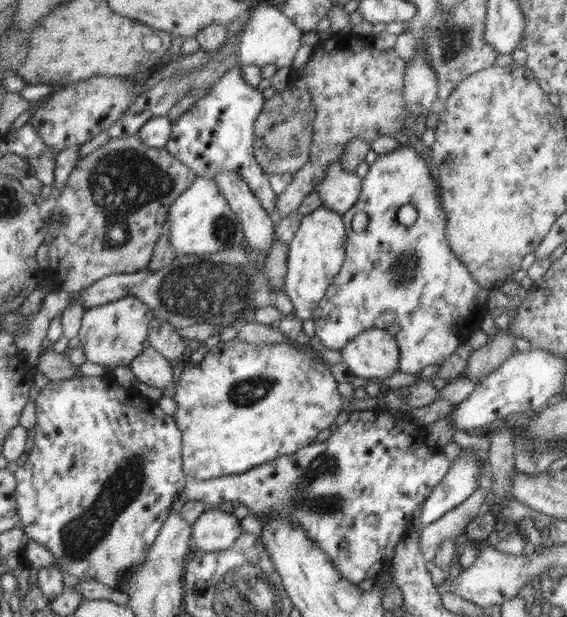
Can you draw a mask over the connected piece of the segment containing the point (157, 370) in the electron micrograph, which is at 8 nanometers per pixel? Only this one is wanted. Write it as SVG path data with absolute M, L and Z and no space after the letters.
M151 346L141 352L139 357L135 357L129 368L142 389L151 387L165 392L165 389L173 383L171 362L167 361L161 352L157 352Z

